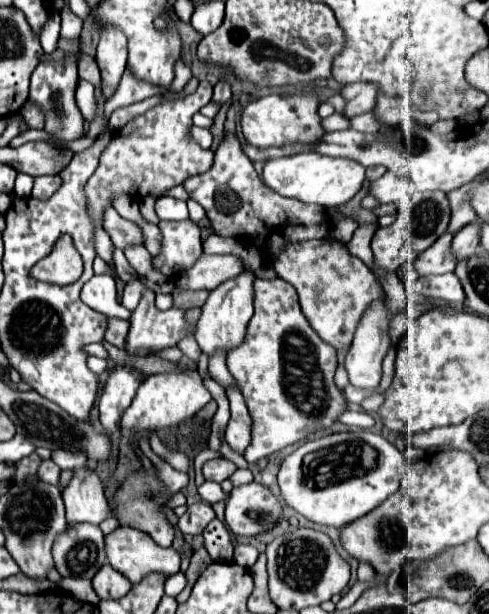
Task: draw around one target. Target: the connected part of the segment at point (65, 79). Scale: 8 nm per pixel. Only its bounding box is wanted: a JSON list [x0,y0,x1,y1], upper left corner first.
[29,39,85,149]

